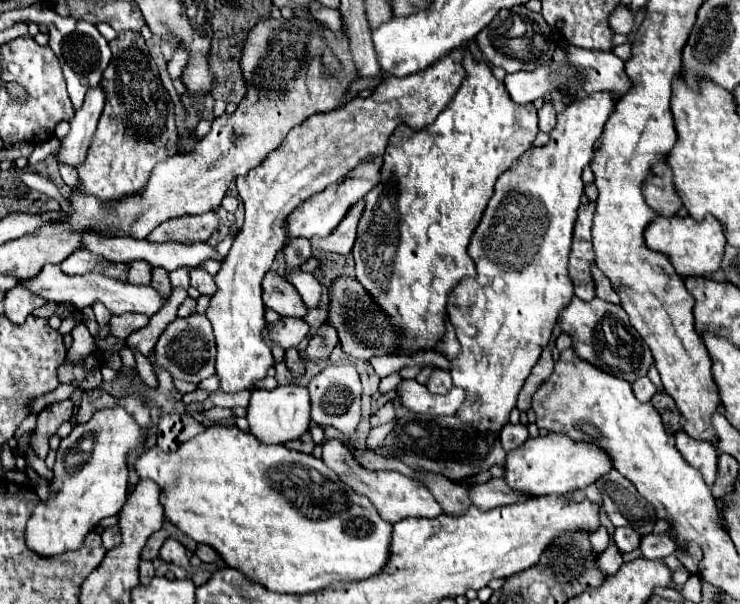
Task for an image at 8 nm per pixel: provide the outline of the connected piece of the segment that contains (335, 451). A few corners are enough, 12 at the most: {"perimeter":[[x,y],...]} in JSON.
{"perimeter":[[338,440],[322,462],[394,524],[442,508],[418,480],[370,472]]}

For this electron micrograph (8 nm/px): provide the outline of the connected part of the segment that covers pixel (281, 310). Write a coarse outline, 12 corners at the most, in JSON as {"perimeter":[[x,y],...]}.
{"perimeter":[[274,270],[262,280],[266,308],[304,318],[298,290]]}

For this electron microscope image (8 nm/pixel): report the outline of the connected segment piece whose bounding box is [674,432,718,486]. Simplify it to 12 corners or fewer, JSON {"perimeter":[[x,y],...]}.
{"perimeter":[[676,432],[682,458],[700,470],[708,486],[716,480],[718,452],[710,442]]}

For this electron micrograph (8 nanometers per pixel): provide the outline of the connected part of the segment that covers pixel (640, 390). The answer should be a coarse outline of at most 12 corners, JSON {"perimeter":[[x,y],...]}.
{"perimeter":[[648,378],[632,384],[640,402],[650,402],[656,386]]}

